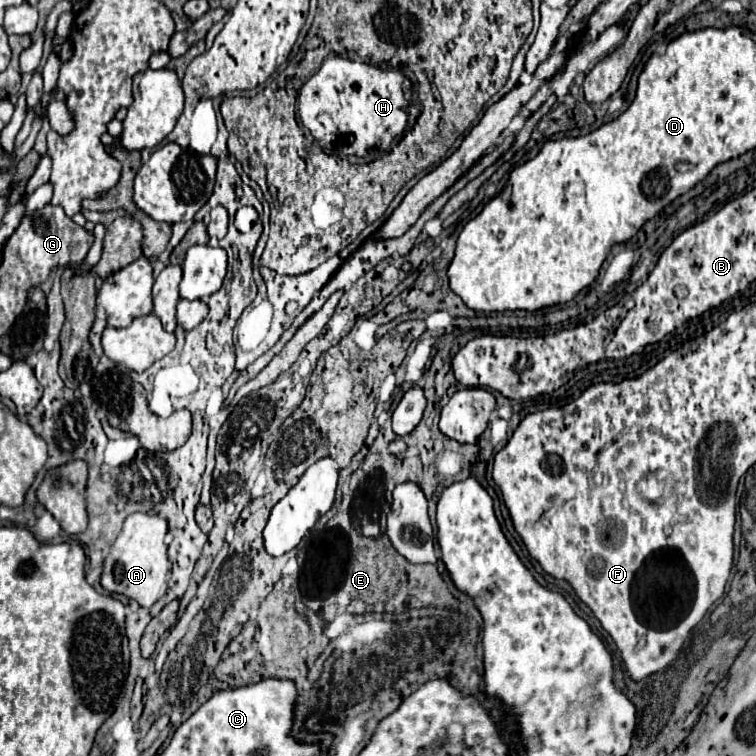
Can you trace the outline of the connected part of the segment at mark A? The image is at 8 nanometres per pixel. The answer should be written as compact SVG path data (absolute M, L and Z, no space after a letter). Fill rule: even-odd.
M136 512L127 516L121 534L111 546L109 556L103 562L101 586L109 592L123 594L131 600L137 600L141 606L153 606L167 590L167 574L171 570L171 562L167 555L168 546L163 538L168 532L168 525L156 512Z

